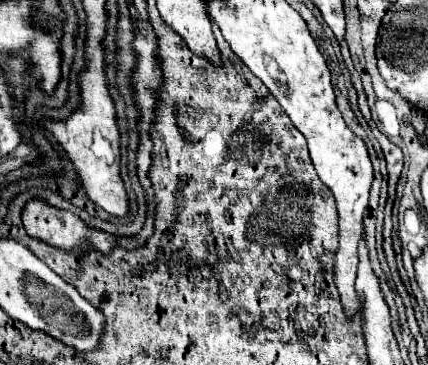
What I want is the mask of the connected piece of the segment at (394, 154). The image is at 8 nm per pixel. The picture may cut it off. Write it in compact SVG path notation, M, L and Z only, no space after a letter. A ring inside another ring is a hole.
M375 133L377 141L381 143L381 149L383 149L383 155L387 159L387 173L389 173L389 199L393 199L395 195L395 185L401 177L401 171L403 171L403 153L397 145L393 145L385 135L381 133Z

